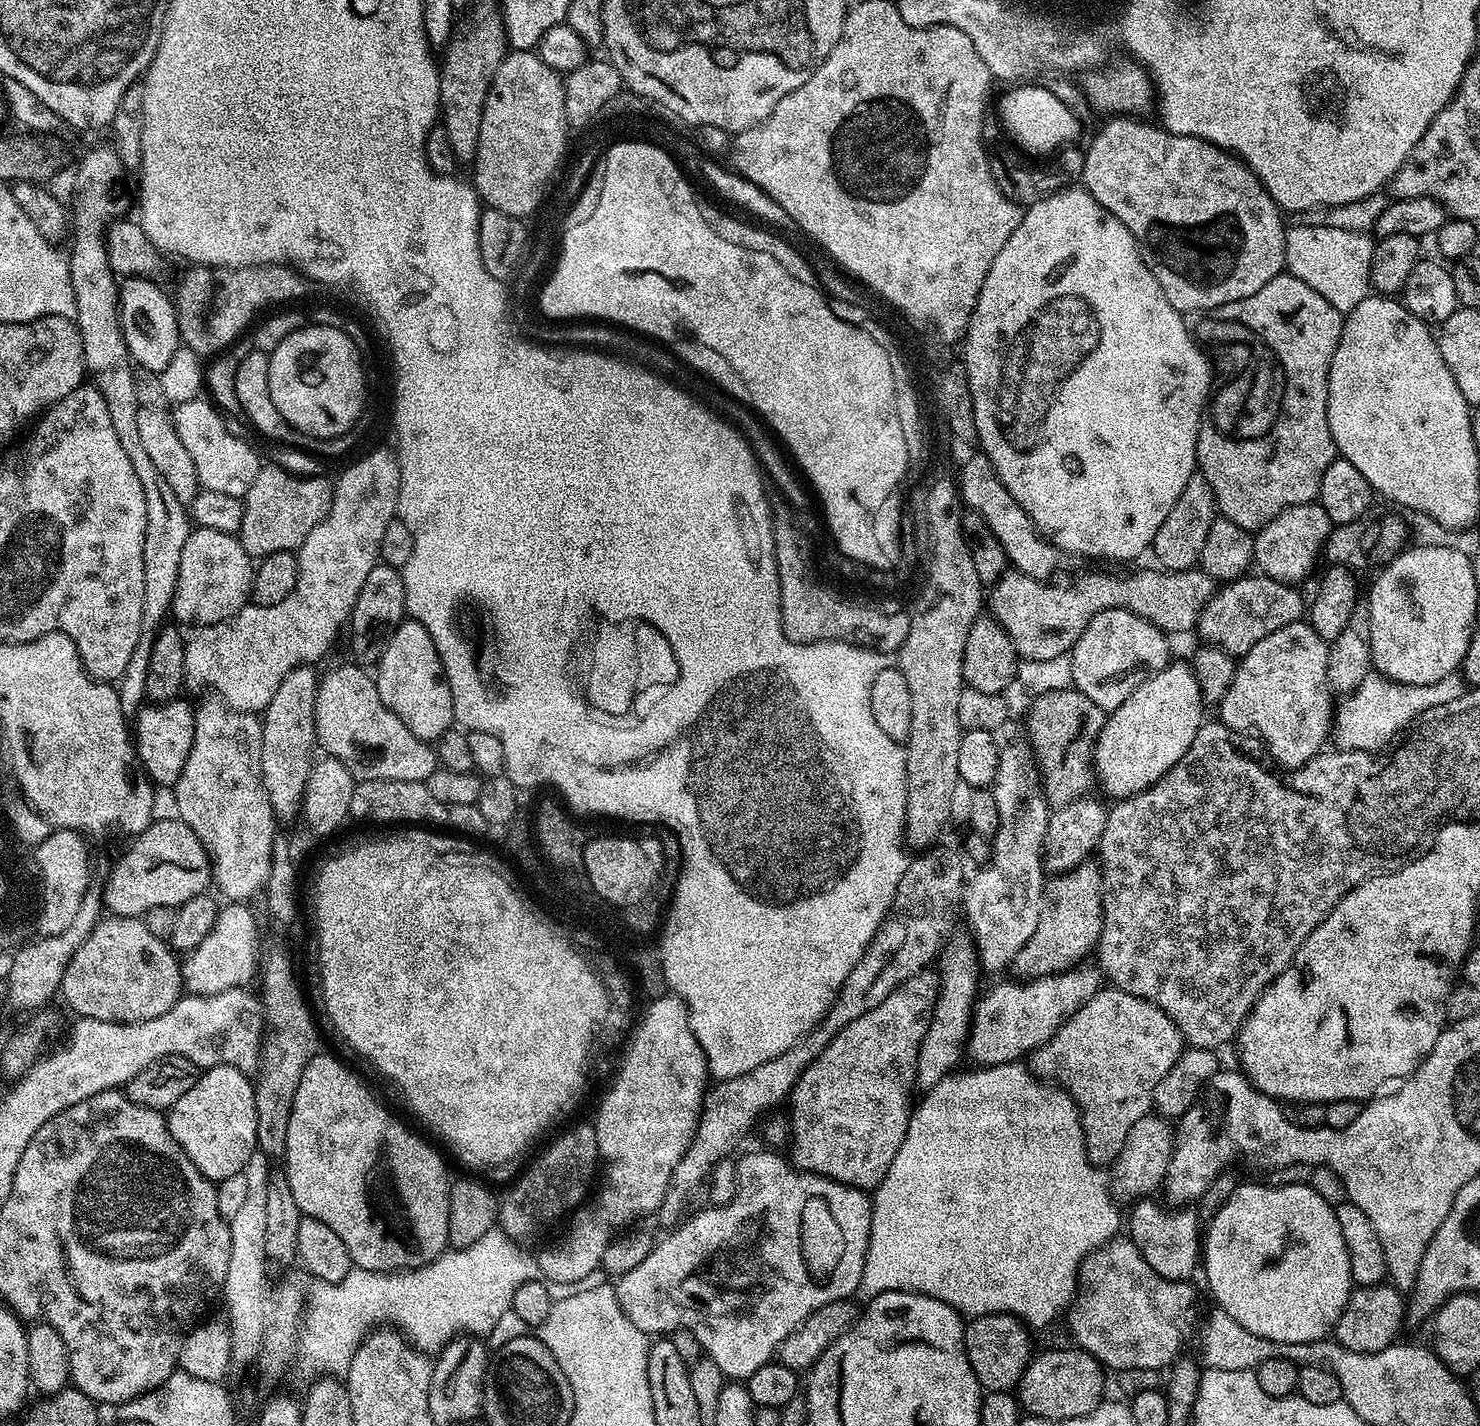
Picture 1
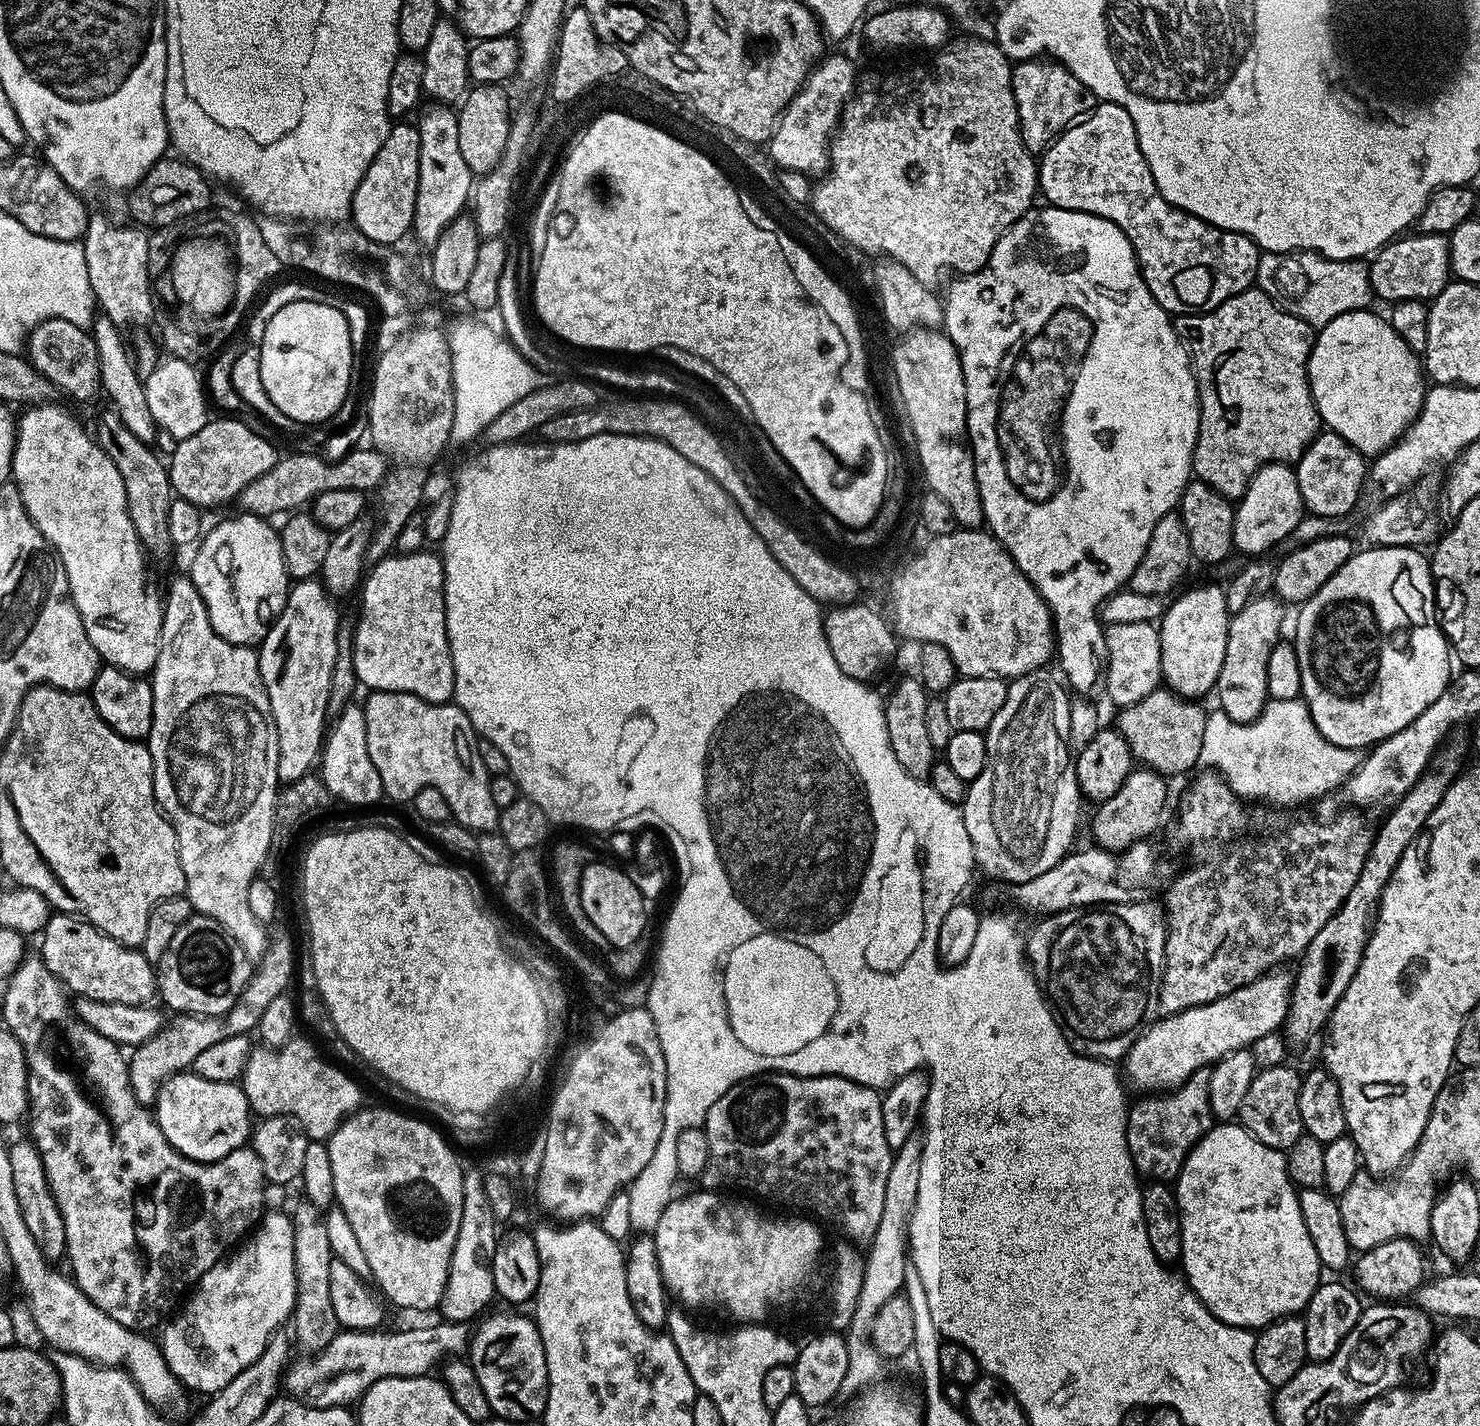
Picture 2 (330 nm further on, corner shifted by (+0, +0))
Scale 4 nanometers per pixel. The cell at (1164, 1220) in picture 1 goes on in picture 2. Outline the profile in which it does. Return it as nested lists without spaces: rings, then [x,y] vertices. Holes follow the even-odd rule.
[[[1201,1070],[1189,1078],[1184,1084],[1159,1094],[1144,1094],[1140,1101],[1133,1103],[1128,1109],[1126,1122],[1126,1142],[1132,1155],[1132,1164],[1141,1177],[1149,1176],[1152,1182],[1172,1182],[1179,1176],[1186,1158],[1192,1153],[1192,1147],[1214,1126],[1212,1103],[1210,1102],[1209,1073]]]

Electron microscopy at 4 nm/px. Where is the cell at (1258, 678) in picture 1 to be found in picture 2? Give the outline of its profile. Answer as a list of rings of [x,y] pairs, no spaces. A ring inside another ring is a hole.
[[[1275,595],[1257,596],[1242,610],[1231,613],[1228,621],[1228,637],[1226,638],[1226,658],[1222,658],[1222,670],[1216,679],[1214,696],[1220,699],[1219,711],[1224,712],[1234,722],[1248,724],[1260,716],[1260,711],[1268,703],[1270,697],[1266,686],[1266,665],[1270,662],[1270,650],[1281,643],[1280,627],[1284,624],[1285,605]]]

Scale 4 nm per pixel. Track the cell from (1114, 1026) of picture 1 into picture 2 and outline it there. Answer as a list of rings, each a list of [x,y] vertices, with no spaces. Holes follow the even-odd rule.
[[[1273,970],[1214,1002],[1174,1012],[1149,1023],[1132,1044],[1128,1055],[1123,1057],[1122,1072],[1127,1083],[1132,1083],[1140,1094],[1171,1090],[1205,1066],[1215,1064],[1232,1052],[1247,1049],[1252,1046],[1248,1044],[1270,1035],[1285,1023],[1292,981],[1293,977],[1284,970]]]

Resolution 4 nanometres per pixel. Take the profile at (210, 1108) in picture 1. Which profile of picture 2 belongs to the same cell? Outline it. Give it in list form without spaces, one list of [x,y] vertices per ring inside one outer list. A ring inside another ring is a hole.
[[[191,1070],[179,1072],[160,1085],[154,1115],[164,1137],[192,1160],[220,1160],[236,1148],[245,1147],[250,1136],[250,1109],[243,1087],[236,1082],[210,1082]]]

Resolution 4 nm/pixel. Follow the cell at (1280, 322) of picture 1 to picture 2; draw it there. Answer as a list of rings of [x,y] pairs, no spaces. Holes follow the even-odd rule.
[[[1253,286],[1244,292],[1234,294],[1226,302],[1222,302],[1217,308],[1212,308],[1208,312],[1177,315],[1174,323],[1181,340],[1186,342],[1188,355],[1192,357],[1192,371],[1196,374],[1196,389],[1200,395],[1200,429],[1196,439],[1196,449],[1192,455],[1192,471],[1195,479],[1210,485],[1214,490],[1218,490],[1223,496],[1228,497],[1229,500],[1239,501],[1257,470],[1271,463],[1295,465],[1296,461],[1302,458],[1304,451],[1312,445],[1312,439],[1321,431],[1322,421],[1312,397],[1312,387],[1308,381],[1308,359],[1312,353],[1314,330],[1309,324],[1302,322],[1302,318],[1284,311],[1259,286]]]

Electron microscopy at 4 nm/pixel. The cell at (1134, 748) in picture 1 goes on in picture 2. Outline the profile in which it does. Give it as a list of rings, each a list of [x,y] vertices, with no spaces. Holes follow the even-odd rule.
[[[1204,584],[1201,588],[1192,588],[1169,603],[1158,624],[1162,646],[1162,680],[1177,696],[1196,700],[1215,689],[1216,679],[1222,670],[1222,658],[1226,658],[1229,619],[1221,585]]]

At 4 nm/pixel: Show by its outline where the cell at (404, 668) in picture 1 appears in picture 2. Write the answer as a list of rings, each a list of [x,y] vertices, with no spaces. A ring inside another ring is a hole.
[[[432,550],[414,554],[389,554],[375,561],[363,577],[360,596],[360,621],[352,633],[352,661],[356,679],[365,689],[377,692],[405,692],[422,698],[427,704],[446,704],[453,699],[454,662],[446,634],[444,605],[444,561]]]

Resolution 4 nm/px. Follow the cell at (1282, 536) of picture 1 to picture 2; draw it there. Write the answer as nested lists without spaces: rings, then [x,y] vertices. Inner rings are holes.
[[[1266,464],[1254,474],[1244,495],[1234,508],[1234,538],[1232,547],[1237,553],[1256,558],[1275,544],[1283,545],[1306,514],[1304,499],[1298,490],[1295,471],[1286,464]]]

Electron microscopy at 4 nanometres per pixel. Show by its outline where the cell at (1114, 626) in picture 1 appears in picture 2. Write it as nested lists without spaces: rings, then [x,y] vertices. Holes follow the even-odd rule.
[[[1122,622],[1104,628],[1108,665],[1104,668],[1103,687],[1108,687],[1108,696],[1116,706],[1142,702],[1146,694],[1162,684],[1162,646],[1160,630],[1155,623]]]

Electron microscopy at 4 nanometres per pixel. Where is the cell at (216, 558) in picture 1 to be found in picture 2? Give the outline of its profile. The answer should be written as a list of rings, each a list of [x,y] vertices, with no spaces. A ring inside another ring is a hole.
[[[236,514],[233,520],[222,521],[209,532],[207,529],[195,549],[192,581],[206,602],[210,626],[231,644],[259,645],[288,597],[290,577],[282,558],[280,533],[268,524],[259,516]]]

